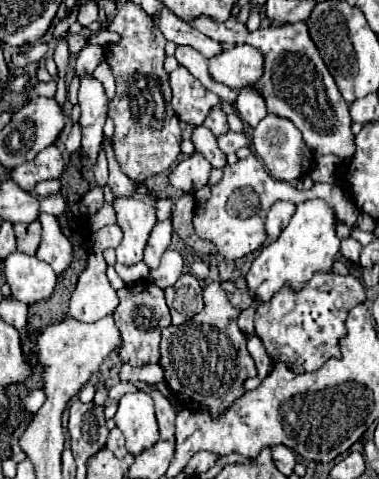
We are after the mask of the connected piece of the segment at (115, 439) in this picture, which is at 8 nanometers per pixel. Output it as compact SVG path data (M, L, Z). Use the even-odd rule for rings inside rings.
M115 426L111 432L109 432L109 438L107 438L107 444L105 444L117 458L123 458L127 454L125 450L125 438L123 438L123 432L119 432L119 428Z

